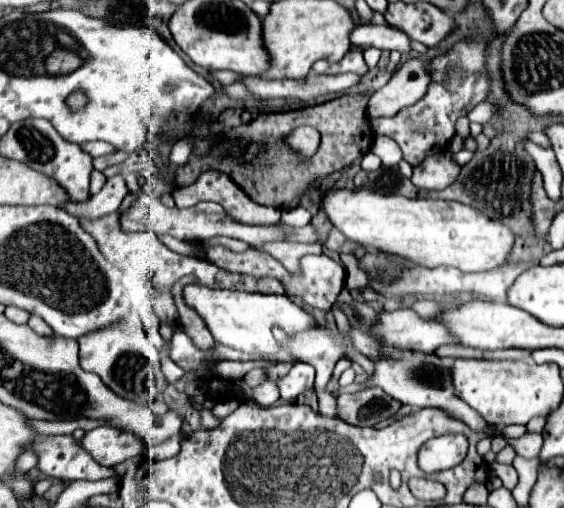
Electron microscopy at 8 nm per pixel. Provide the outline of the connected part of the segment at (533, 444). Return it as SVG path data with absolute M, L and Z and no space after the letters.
M527 432L519 440L509 440L509 444L513 444L515 452L523 458L539 458L539 452L541 452L541 446L543 446L543 436Z

